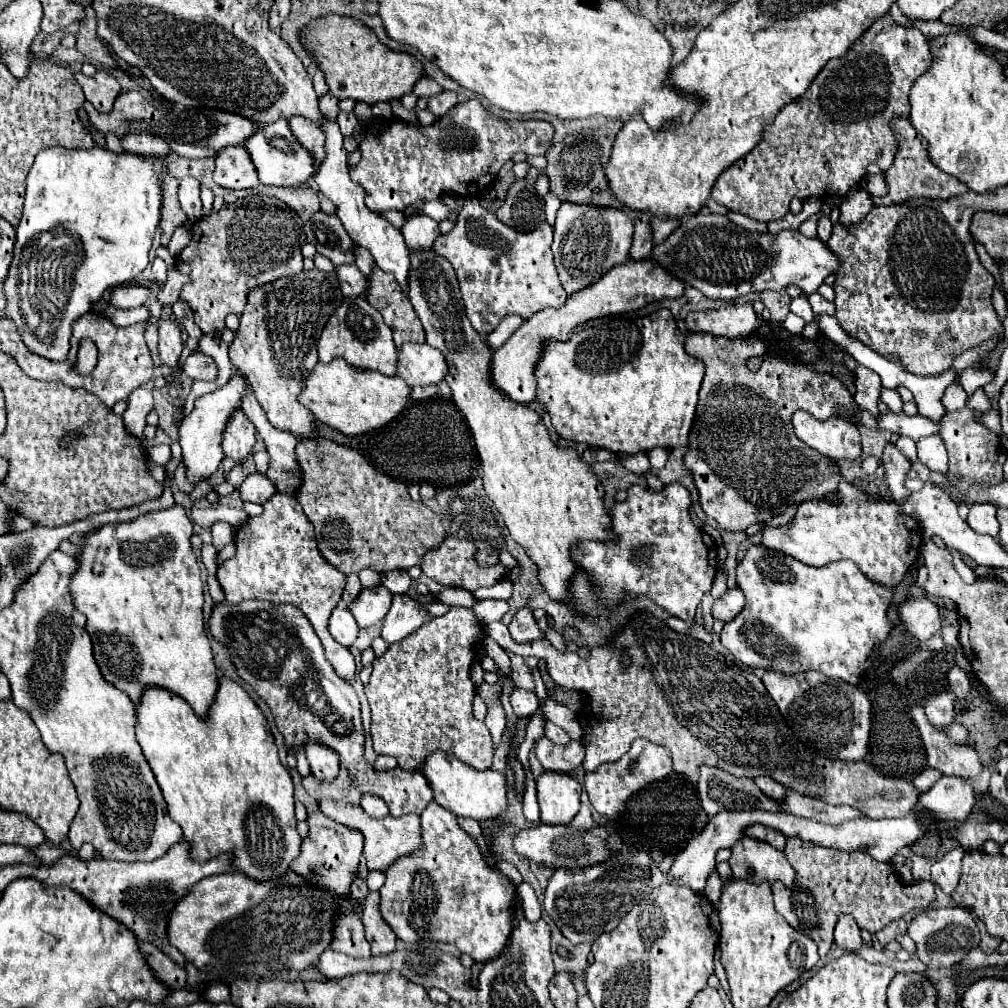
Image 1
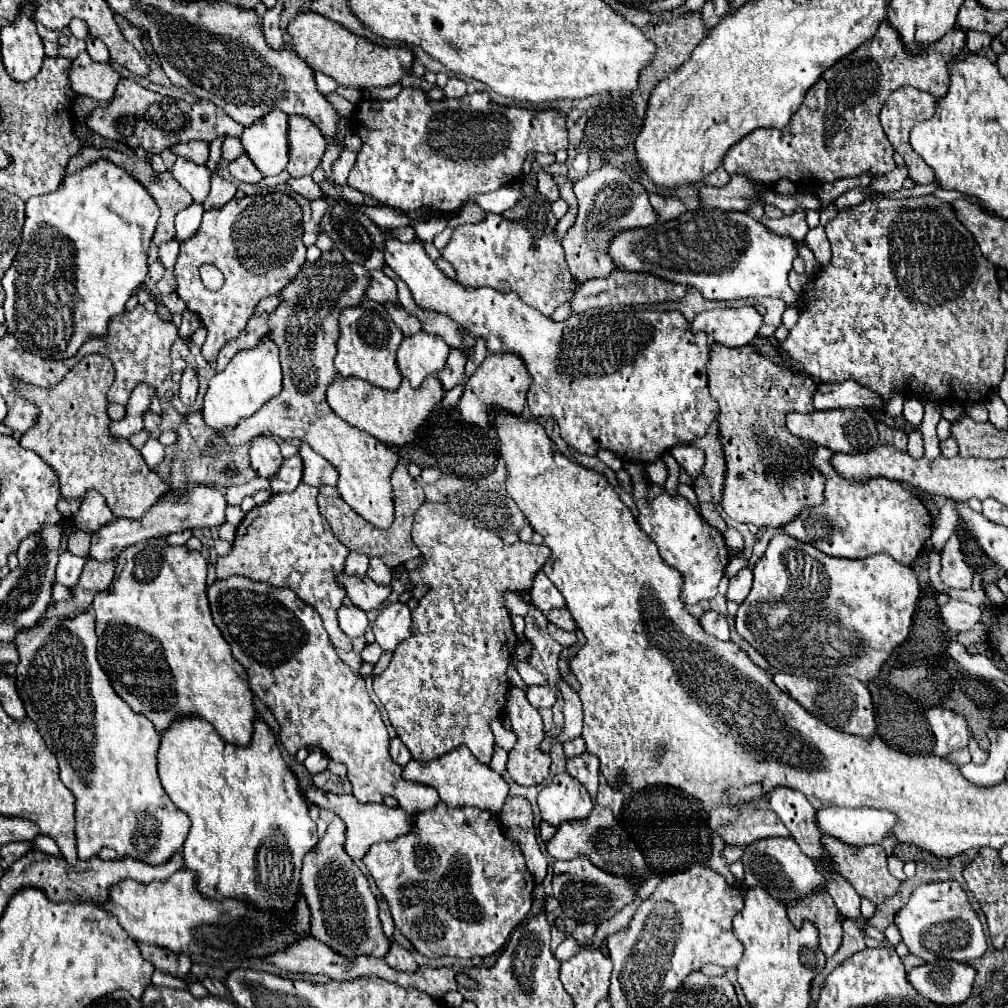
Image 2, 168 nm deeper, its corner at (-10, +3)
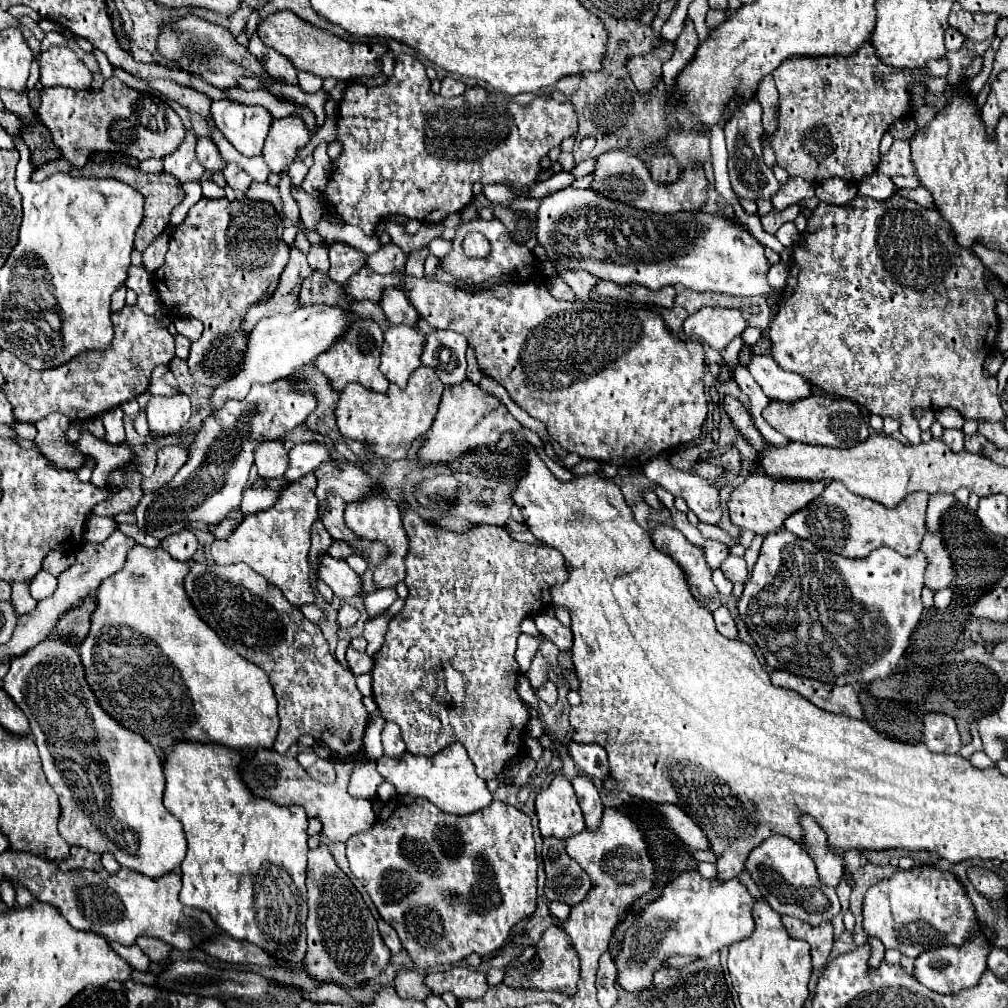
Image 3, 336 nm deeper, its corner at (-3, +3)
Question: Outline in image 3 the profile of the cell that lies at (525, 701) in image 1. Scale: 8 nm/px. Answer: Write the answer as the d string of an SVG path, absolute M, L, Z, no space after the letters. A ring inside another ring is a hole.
M546 681L546 683L542 683L542 687L538 689L538 699L540 701L544 701L546 705L554 705L556 703L556 697L558 697L558 693L556 693L556 685L554 685L554 681Z

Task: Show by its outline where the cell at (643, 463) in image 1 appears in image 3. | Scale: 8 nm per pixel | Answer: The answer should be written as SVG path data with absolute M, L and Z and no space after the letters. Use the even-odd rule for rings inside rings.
M666 455L652 457L644 467L644 475L656 481L662 489L672 493L674 497L682 497L702 523L708 523L708 525L720 523L722 503L720 503L718 487L710 485L704 479L696 479L696 475L692 473L684 473L670 467Z

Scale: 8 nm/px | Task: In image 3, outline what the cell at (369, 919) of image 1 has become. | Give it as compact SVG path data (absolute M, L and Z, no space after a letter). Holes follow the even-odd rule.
M408 969L398 973L396 993L400 999L416 999L416 1001L426 1001L432 995L432 991L424 983L424 975Z

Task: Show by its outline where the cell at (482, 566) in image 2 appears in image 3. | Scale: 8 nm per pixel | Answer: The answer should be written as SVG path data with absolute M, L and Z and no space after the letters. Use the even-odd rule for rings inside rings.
M406 511L402 521L410 537L410 553L406 559L408 575L404 579L408 597L398 617L394 617L388 625L384 645L374 655L374 701L380 715L402 729L408 753L436 755L458 741L466 747L478 777L502 783L508 763L526 755L524 733L530 713L516 691L522 671L514 659L516 641L522 633L520 623L528 615L536 615L548 609L548 605L552 607L550 589L568 581L564 557L548 545L514 541L508 531L496 525L478 525L466 533L452 533L434 529L416 511ZM438 663L444 663L444 667L454 665L466 675L468 697L464 705L448 707L446 703L436 703L432 699L432 693L436 691L436 677L430 675L430 667Z

